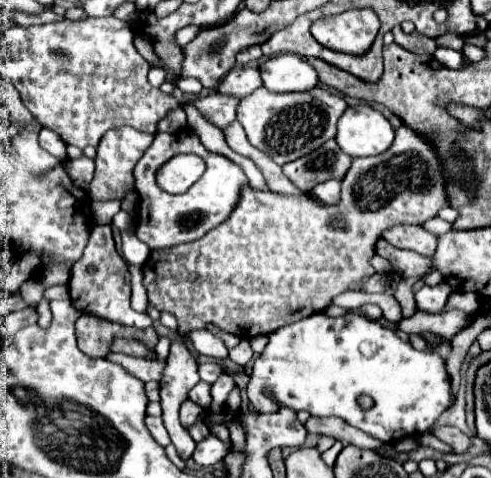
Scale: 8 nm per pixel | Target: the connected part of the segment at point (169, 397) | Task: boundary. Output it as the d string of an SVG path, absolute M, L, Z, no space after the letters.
M401 126L395 132L395 142L385 154L353 160L343 178L341 202L337 206L319 206L307 196L259 192L251 186L245 186L231 218L219 228L213 228L197 242L151 252L143 266L143 284L147 288L149 302L157 310L171 312L179 324L177 340L171 344L171 354L161 380L161 406L165 428L183 460L191 458L195 442L179 422L179 406L187 398L187 392L199 382L198 363L185 346L185 336L193 330L207 330L209 324L215 324L223 332L241 338L245 338L249 330L249 338L255 338L323 312L333 298L345 292L353 282L361 284L361 280L369 278L361 284L365 292L385 290L385 286L373 286L373 266L369 264L369 258L375 254L375 242L381 238L377 230L381 232L393 224L423 224L425 220L435 218L441 208L449 206L445 184L447 180L433 144L409 126Z

